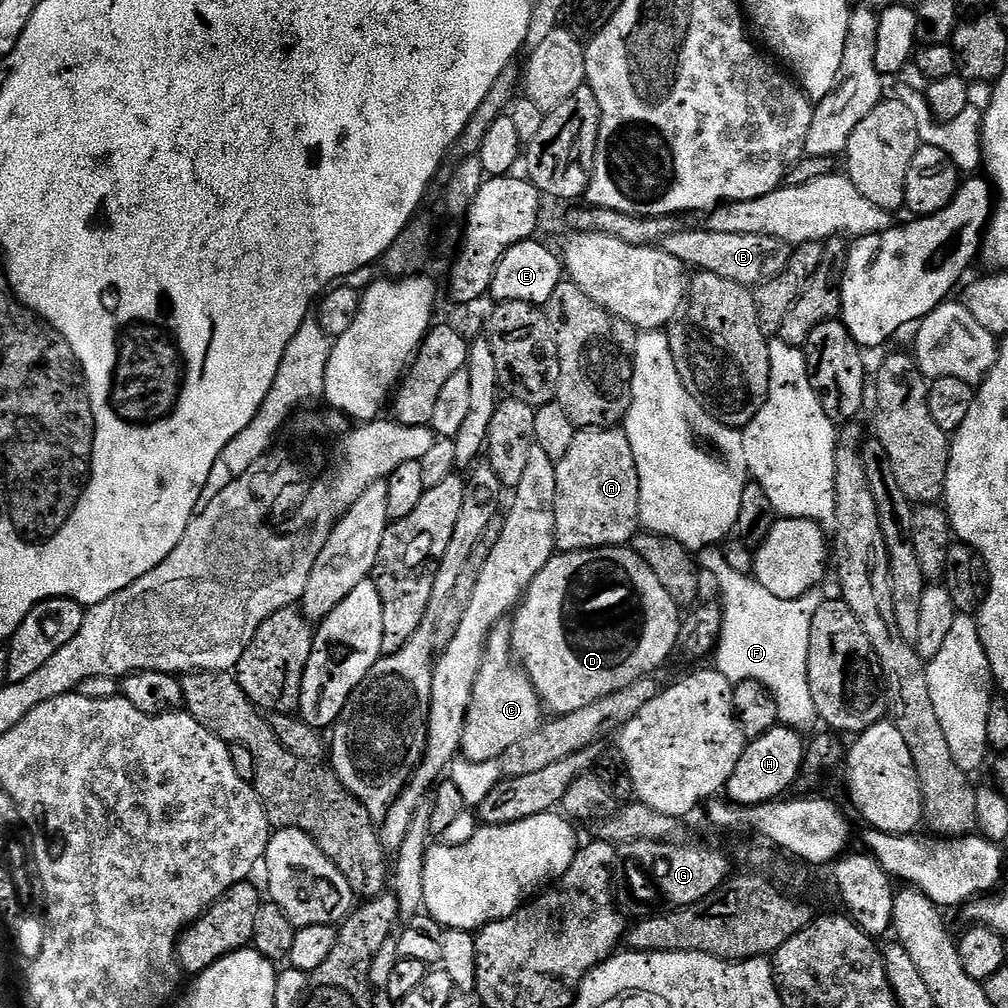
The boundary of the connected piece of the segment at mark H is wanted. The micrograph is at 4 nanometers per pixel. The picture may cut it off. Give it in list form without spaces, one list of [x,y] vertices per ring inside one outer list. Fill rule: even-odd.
[[[777,726],[764,732],[761,736],[749,739],[744,745],[742,758],[738,758],[738,766],[734,766],[734,774],[730,774],[726,789],[727,799],[734,804],[767,804],[783,797],[784,792],[801,775],[804,767],[806,740],[803,740],[792,728]]]

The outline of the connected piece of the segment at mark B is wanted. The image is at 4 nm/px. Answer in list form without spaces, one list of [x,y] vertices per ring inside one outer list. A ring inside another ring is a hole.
[[[685,226],[678,234],[665,238],[662,247],[666,254],[678,258],[685,269],[718,274],[718,278],[745,286],[759,285],[765,278],[773,278],[786,271],[793,253],[793,249],[778,238],[758,234],[718,234],[707,226]]]

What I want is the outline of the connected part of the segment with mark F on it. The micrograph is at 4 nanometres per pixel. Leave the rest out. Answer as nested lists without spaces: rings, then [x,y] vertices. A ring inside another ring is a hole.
[[[713,546],[703,548],[698,553],[698,564],[705,573],[712,573],[720,583],[719,603],[722,605],[724,617],[722,618],[722,630],[720,631],[720,643],[714,653],[715,671],[732,683],[733,686],[745,682],[755,682],[764,685],[776,699],[776,711],[779,717],[784,716],[810,716],[815,715],[816,707],[814,698],[810,694],[810,682],[808,681],[808,651],[810,650],[810,622],[814,618],[814,610],[822,599],[819,591],[807,592],[805,596],[799,596],[796,600],[786,598],[774,598],[766,586],[762,586],[747,575],[740,575],[727,565],[723,551]]]

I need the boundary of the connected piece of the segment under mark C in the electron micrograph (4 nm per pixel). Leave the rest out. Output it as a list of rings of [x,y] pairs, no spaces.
[[[497,623],[488,635],[484,649],[484,661],[478,670],[470,706],[464,723],[464,733],[460,739],[463,759],[474,762],[499,760],[518,738],[526,738],[542,723],[542,701],[532,685],[527,672],[514,659],[512,650],[512,629],[507,623]]]

